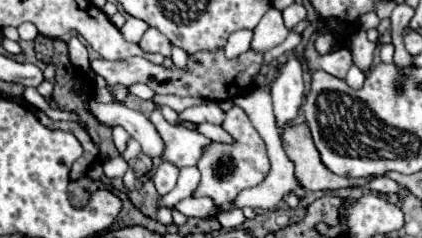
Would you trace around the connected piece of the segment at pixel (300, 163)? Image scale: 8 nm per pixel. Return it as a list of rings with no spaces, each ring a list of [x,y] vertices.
[[[289,125],[283,131],[283,147],[285,153],[291,157],[295,163],[295,177],[299,177],[301,185],[309,191],[327,191],[327,189],[341,189],[341,187],[351,187],[351,185],[363,185],[371,179],[347,179],[331,173],[321,157],[319,151],[313,143],[309,127],[303,125]]]

